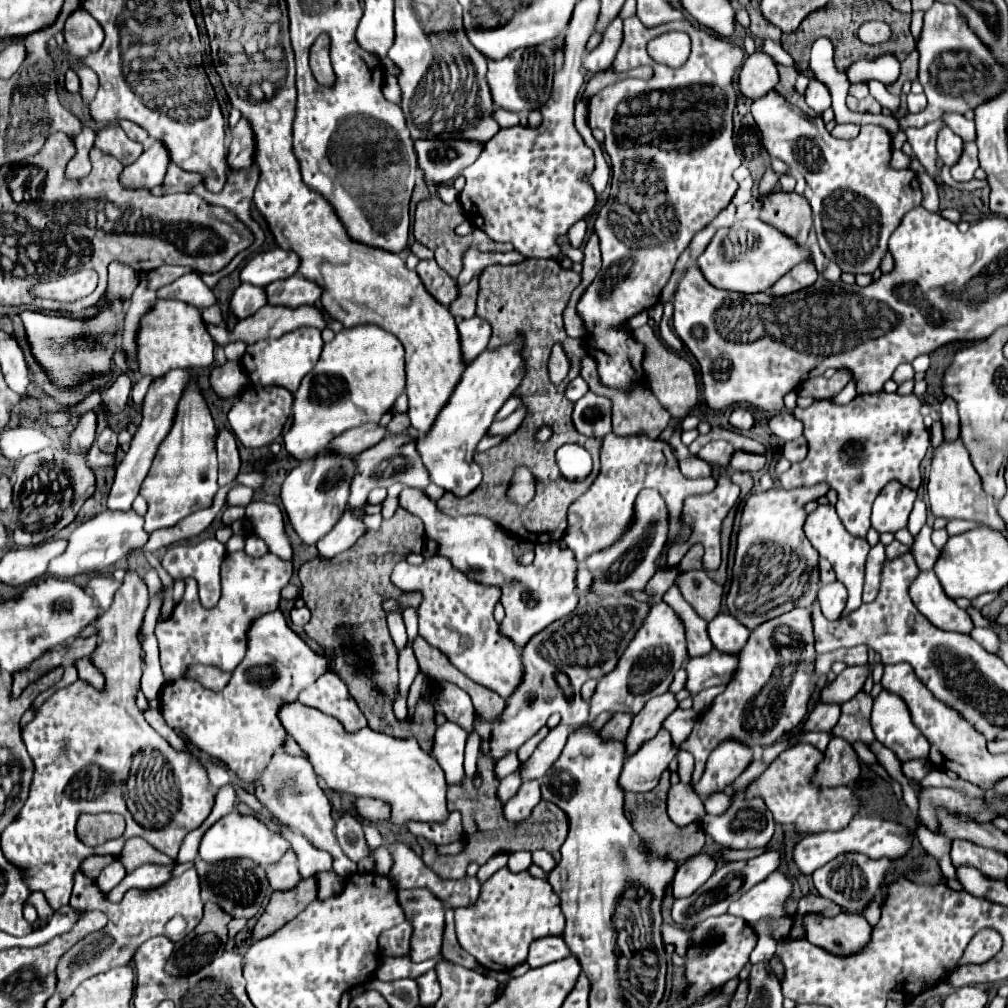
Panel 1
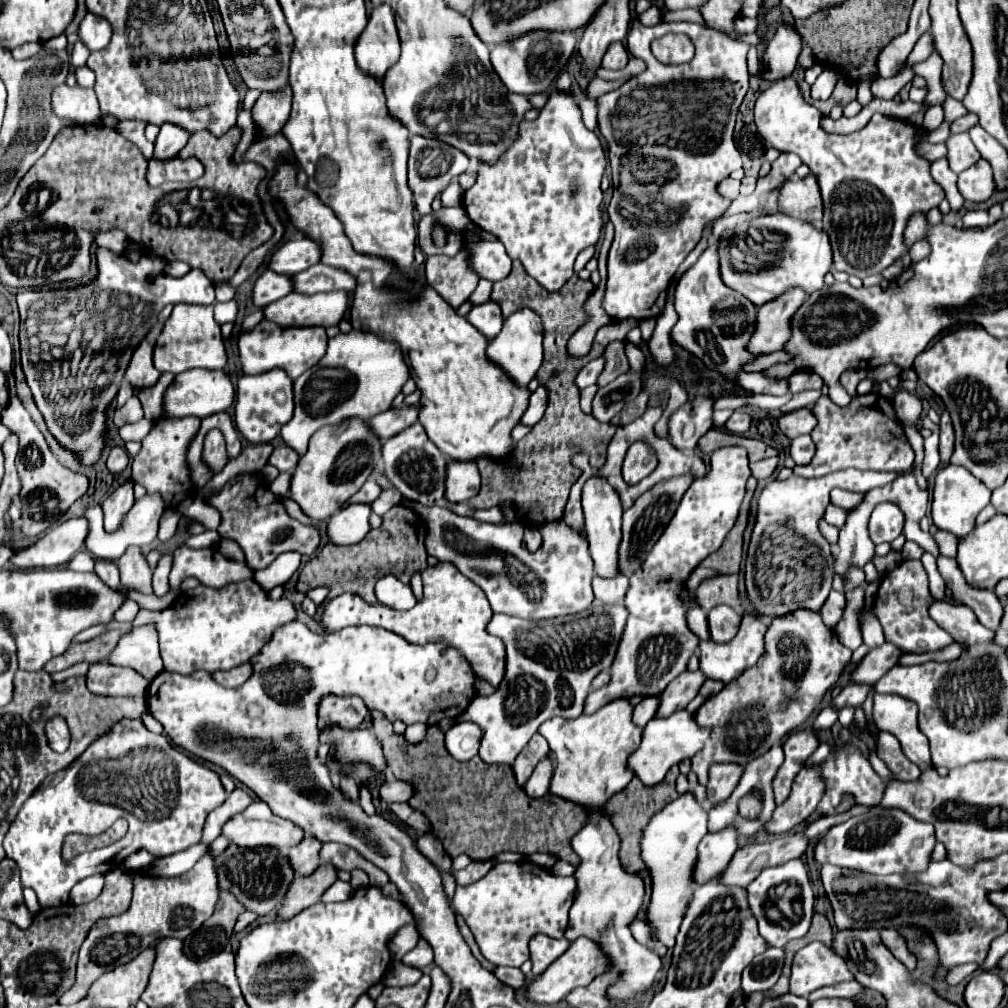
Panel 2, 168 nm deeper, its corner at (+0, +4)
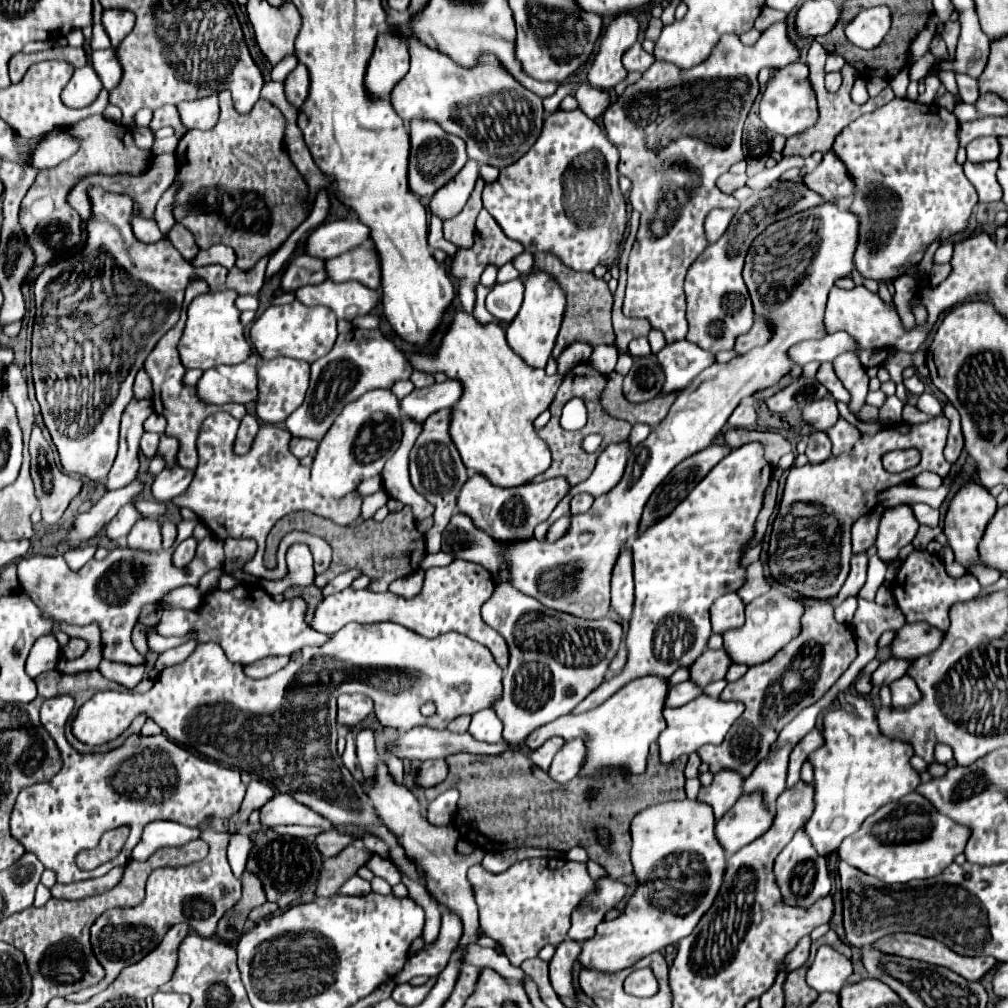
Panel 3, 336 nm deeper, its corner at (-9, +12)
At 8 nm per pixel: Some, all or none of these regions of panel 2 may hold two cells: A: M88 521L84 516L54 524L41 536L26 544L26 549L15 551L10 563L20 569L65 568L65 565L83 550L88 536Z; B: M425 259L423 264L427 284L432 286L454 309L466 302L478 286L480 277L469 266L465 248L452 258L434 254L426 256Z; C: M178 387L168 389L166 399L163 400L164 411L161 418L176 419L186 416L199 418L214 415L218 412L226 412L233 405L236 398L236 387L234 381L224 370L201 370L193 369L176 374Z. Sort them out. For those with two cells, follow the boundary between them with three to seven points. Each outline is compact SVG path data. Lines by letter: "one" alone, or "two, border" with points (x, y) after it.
A: one
B: one
C: one

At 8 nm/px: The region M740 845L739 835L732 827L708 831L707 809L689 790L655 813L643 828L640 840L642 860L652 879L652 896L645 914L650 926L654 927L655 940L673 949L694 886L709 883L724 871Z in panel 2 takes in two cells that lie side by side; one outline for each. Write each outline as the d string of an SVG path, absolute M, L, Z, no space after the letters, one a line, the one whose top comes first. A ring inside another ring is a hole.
M688 790L666 804L643 828L640 840L642 860L649 870L652 896L646 910L647 921L654 927L655 940L673 949L682 923L685 908L694 890L693 869L698 856L697 848L707 829L707 809L703 808L693 793Z
M732 827L706 833L697 848L698 856L693 869L694 886L709 883L724 871L740 845L739 835Z

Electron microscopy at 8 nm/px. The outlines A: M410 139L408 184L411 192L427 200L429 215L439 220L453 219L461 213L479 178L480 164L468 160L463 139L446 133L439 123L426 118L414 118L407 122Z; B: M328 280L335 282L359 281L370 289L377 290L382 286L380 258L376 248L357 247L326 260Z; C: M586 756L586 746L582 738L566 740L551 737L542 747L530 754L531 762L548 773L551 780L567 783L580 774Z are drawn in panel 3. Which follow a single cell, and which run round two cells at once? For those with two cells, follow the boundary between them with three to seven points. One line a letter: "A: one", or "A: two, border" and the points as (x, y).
A: two, border (468, 160), (456, 174), (426, 199)
B: one
C: two, border (566, 740), (555, 753), (547, 771)

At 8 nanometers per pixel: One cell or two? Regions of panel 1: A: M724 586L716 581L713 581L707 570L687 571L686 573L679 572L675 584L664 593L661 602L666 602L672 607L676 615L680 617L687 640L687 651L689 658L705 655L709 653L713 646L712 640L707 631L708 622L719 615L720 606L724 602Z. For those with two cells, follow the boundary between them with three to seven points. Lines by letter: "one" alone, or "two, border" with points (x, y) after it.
A: two, border (675, 583), (683, 598), (707, 622)

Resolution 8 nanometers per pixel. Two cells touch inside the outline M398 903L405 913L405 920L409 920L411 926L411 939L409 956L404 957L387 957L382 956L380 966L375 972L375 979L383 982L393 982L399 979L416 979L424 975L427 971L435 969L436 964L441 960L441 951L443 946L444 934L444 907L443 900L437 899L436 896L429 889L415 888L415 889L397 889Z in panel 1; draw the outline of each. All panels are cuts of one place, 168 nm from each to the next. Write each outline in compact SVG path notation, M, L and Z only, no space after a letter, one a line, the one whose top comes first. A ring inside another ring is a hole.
M397 889L398 903L411 926L409 957L413 962L423 962L441 956L444 934L443 900L437 899L429 889Z
M382 956L380 966L375 972L375 979L383 982L393 982L399 979L416 979L427 971L435 969L441 956L423 962L413 962L409 956Z

